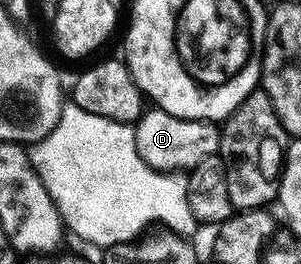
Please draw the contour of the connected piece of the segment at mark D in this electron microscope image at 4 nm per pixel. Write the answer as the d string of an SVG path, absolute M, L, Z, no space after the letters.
M160 109L149 110L135 124L135 145L139 155L158 171L192 169L199 165L199 161L203 161L203 157L211 157L220 152L221 127L216 122L180 119Z

